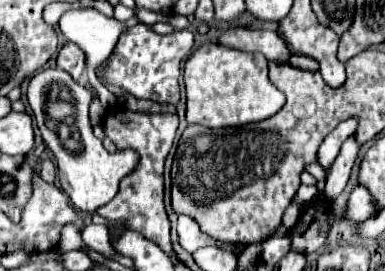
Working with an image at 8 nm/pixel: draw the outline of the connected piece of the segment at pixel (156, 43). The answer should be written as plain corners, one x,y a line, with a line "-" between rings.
136,24
128,28
126,34
120,36
114,54
108,58
108,68
104,72
104,78
114,86
122,86
128,94
136,98
178,104
180,64
188,56
188,52
192,52
192,46
194,46
194,36
188,30
162,36
152,32
152,28
146,24

